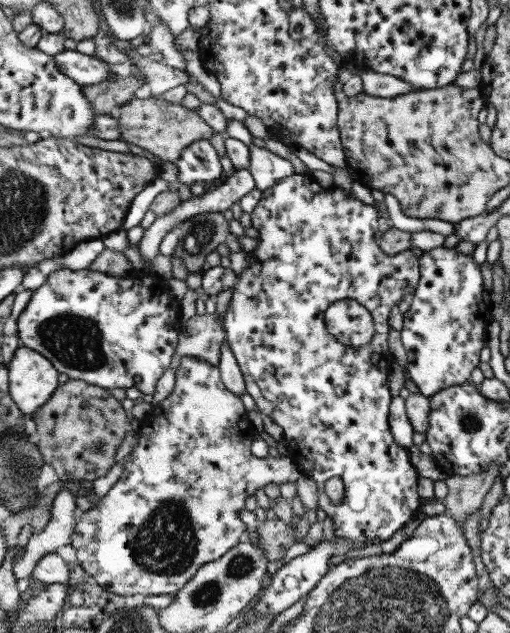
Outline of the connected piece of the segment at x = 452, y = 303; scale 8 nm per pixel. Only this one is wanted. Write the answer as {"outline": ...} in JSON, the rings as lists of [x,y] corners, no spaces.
{"outline":[[[437,247],[420,256],[419,283],[413,292],[409,310],[403,314],[403,327],[400,332],[407,353],[408,374],[419,388],[419,393],[425,397],[429,398],[441,389],[470,381],[473,369],[481,361],[480,353],[486,346],[487,327],[491,321],[491,302],[479,265],[472,255],[459,253],[456,247]]]}

